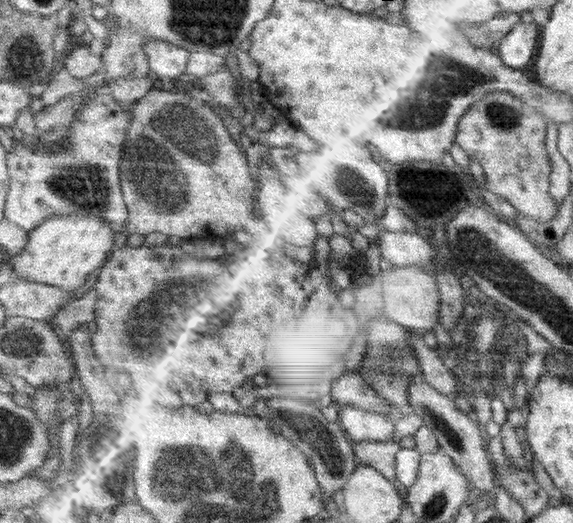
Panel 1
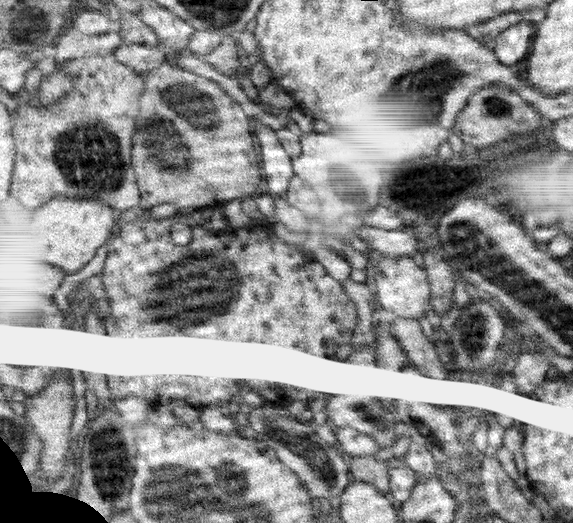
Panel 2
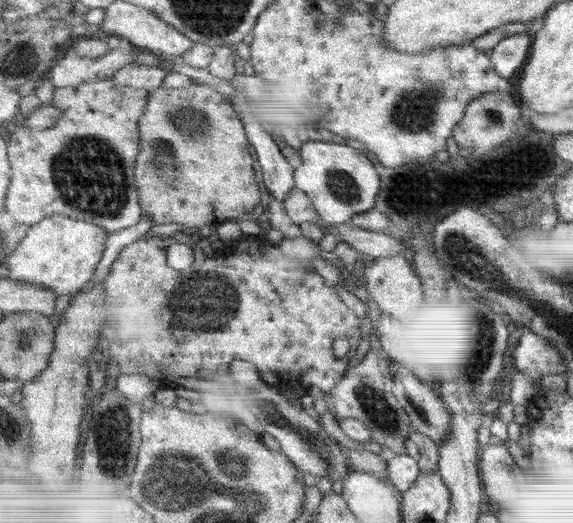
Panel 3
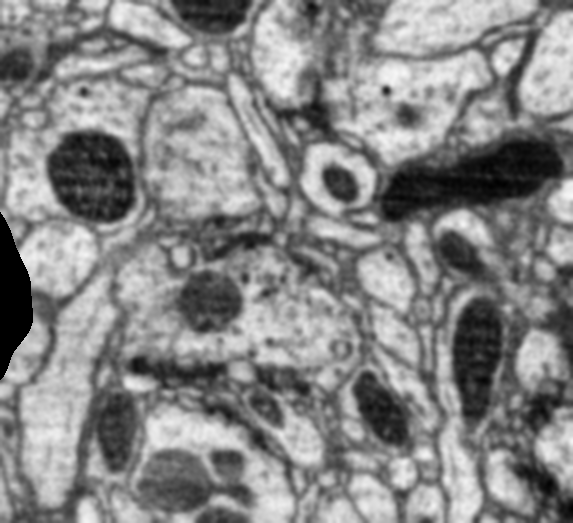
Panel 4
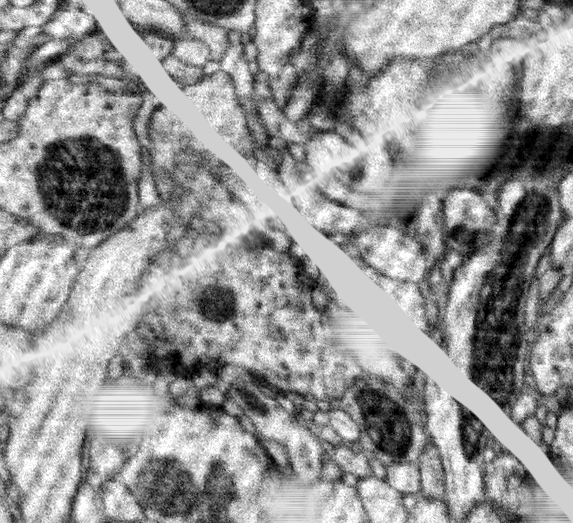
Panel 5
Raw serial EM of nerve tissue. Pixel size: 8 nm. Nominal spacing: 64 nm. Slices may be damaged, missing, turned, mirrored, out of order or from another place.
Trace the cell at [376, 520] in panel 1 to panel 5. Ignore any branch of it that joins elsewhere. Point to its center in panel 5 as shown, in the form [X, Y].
[384, 503]

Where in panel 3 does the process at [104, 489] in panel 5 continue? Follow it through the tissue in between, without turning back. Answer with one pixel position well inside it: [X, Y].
[127, 518]

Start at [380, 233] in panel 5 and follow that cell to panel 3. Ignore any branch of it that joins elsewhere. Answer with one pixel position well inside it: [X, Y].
[394, 283]

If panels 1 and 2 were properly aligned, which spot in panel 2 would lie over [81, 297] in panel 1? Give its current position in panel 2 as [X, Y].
[87, 273]

